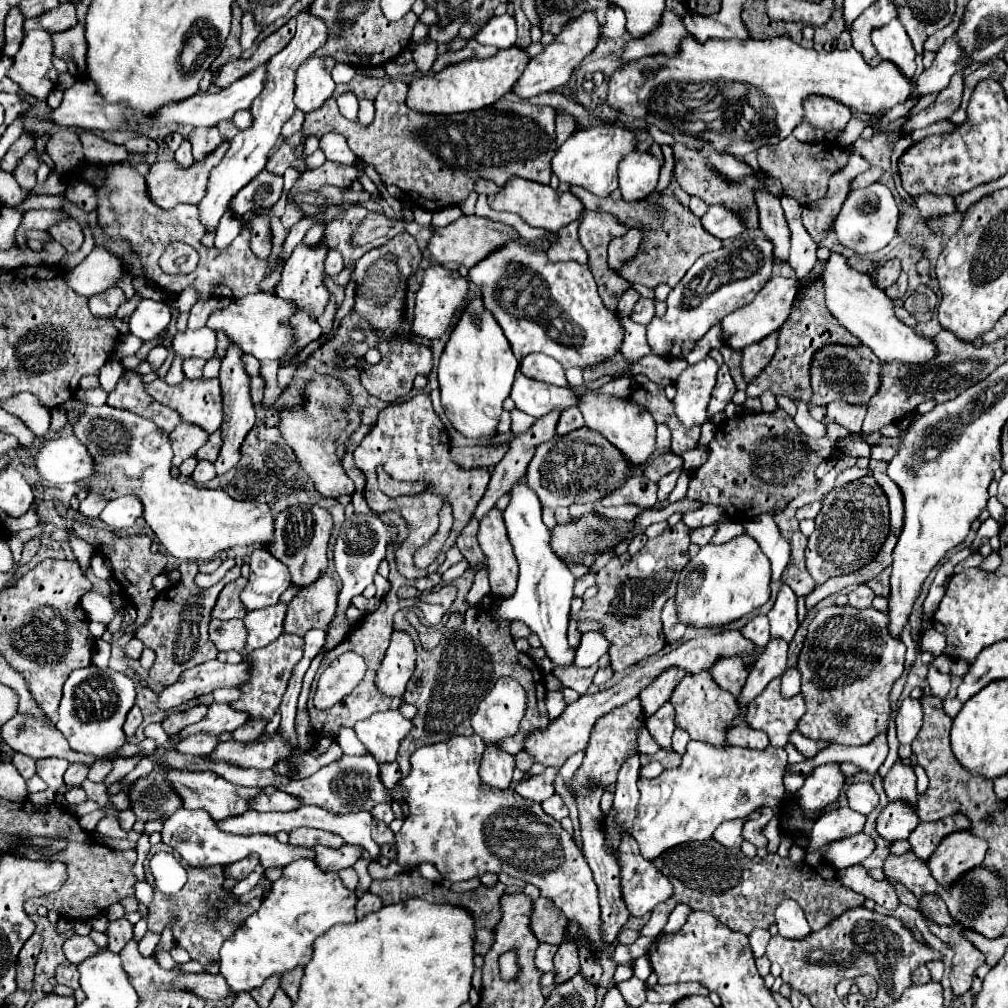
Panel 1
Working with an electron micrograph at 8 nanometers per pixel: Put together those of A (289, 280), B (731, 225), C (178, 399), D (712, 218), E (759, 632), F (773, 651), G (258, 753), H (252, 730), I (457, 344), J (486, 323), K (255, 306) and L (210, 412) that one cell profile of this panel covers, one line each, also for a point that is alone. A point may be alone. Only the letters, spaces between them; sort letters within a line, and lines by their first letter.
A
B D
C L
E
F
G
H
I J
K

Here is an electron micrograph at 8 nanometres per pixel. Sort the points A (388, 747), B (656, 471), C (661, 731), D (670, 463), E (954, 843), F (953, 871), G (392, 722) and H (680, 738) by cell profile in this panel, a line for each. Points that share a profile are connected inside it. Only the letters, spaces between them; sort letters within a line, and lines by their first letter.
A G
B D
C
E F
H

